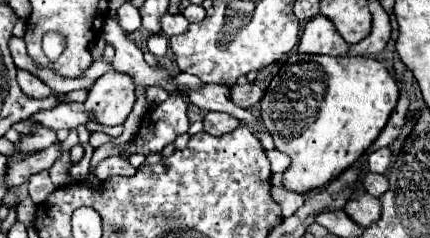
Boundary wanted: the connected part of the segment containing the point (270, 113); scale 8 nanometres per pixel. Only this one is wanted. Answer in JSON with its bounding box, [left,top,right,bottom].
[259,52,399,194]

